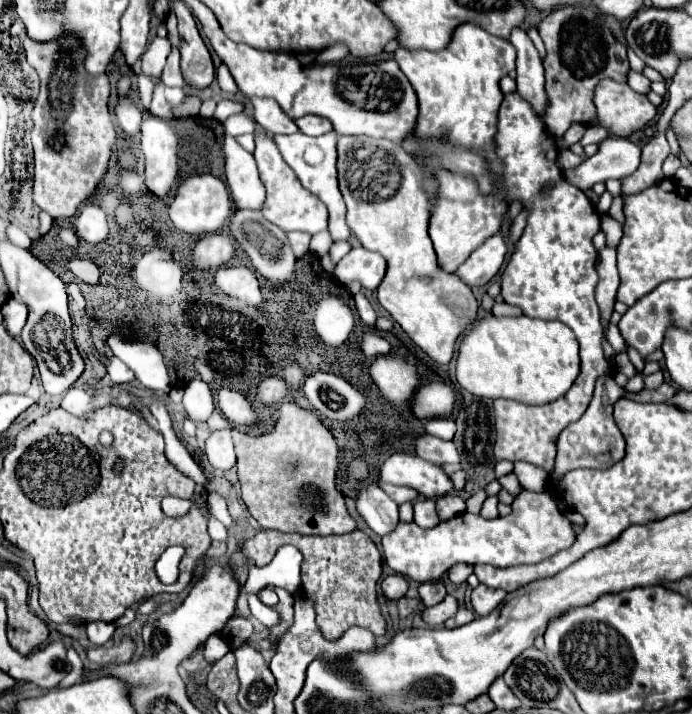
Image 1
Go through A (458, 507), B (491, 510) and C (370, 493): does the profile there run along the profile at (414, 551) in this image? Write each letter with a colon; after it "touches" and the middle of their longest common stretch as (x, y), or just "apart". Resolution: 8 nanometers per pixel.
A: touches (453, 516)
B: touches (487, 518)
C: touches (390, 530)

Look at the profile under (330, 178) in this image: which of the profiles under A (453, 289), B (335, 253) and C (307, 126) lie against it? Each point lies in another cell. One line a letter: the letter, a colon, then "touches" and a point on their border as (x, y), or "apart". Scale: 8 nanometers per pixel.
A: touches (339, 188)
B: touches (340, 240)
C: touches (324, 134)

